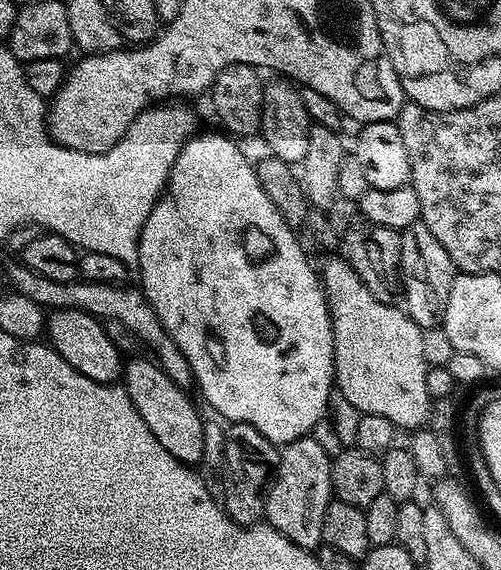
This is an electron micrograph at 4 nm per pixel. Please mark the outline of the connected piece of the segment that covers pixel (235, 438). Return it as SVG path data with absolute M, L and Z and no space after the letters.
M248 424L226 425L225 454L223 455L223 494L221 507L230 520L237 525L258 524L267 510L267 489L279 463L280 449L269 438L265 438L256 428Z

